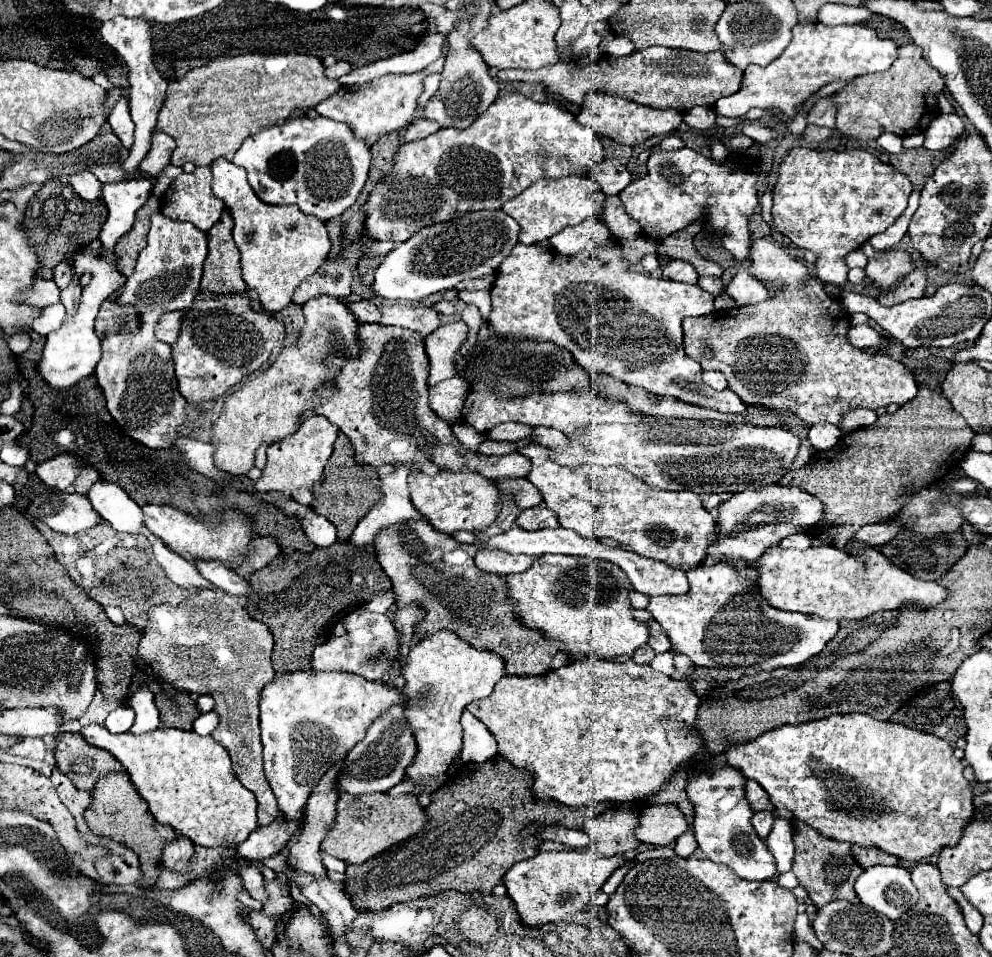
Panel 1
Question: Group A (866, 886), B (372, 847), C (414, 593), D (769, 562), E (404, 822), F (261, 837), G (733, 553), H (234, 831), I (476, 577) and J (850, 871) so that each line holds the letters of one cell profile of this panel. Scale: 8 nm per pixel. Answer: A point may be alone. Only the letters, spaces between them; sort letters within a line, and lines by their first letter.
A
B E
C I
D
F
G
H
J

